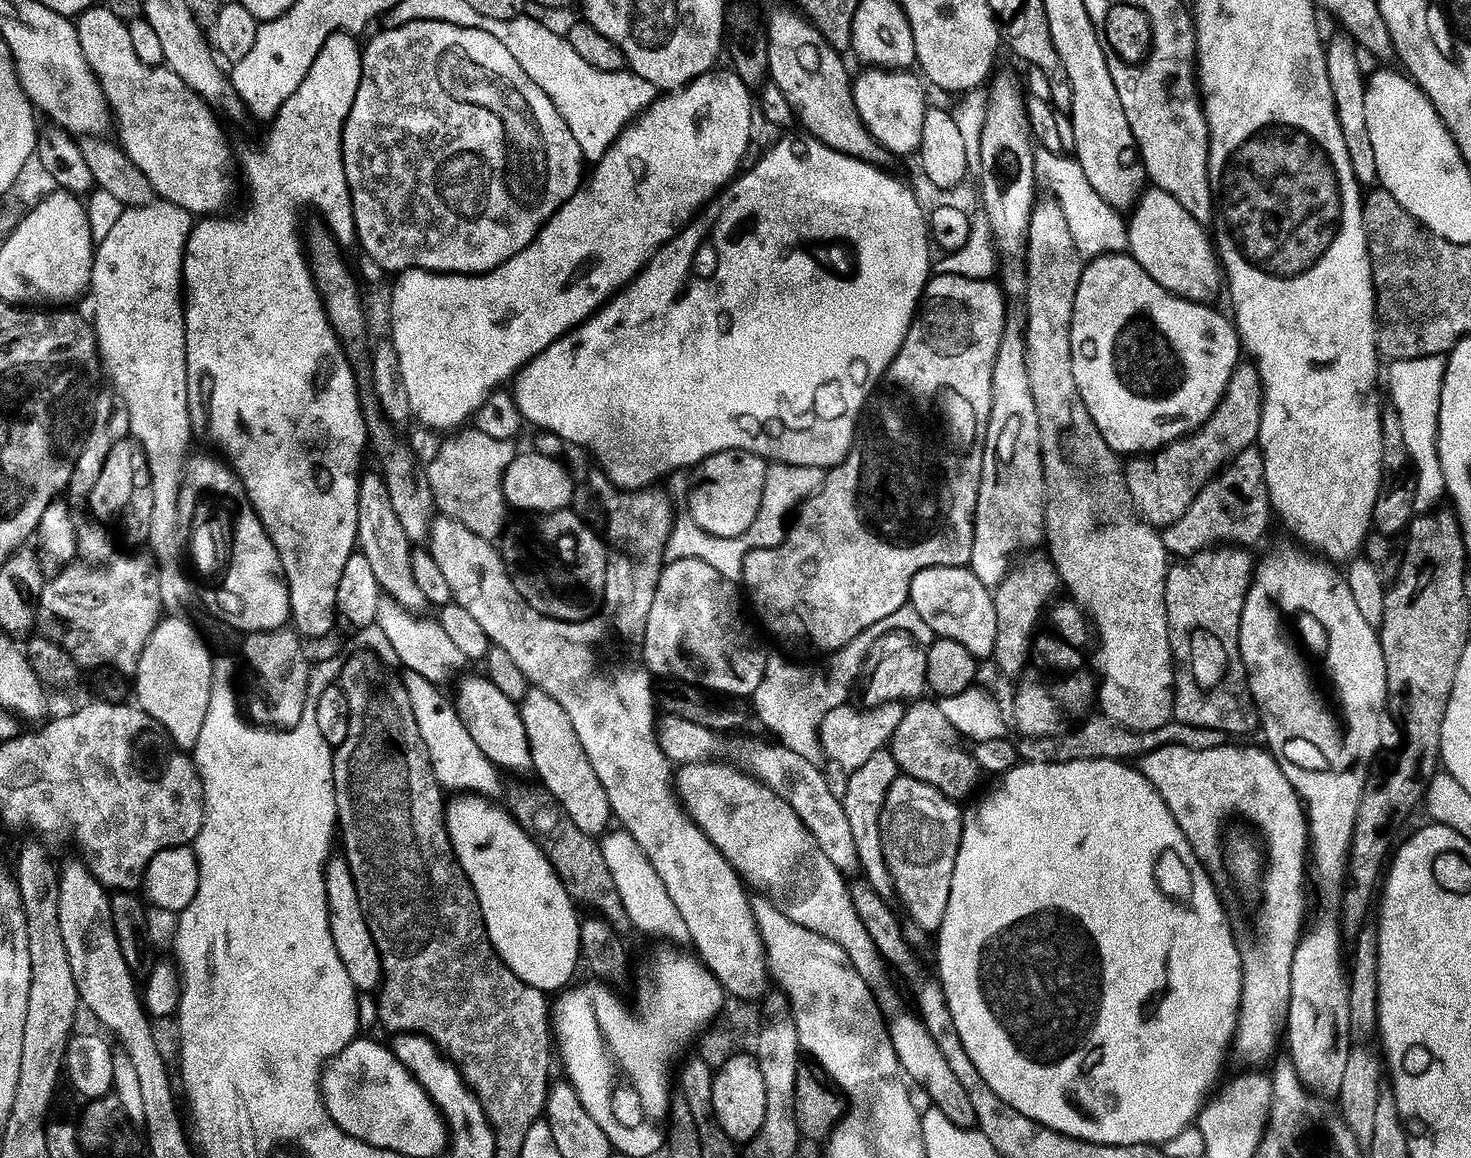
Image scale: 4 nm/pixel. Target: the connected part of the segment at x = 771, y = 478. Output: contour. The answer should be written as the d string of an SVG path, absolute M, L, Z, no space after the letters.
M779 462L773 463L766 474L766 486L762 490L762 504L758 506L758 514L754 514L754 522L750 522L750 530L746 530L734 538L720 538L716 535L710 535L709 532L704 532L701 527L698 527L692 521L691 516L684 514L681 515L681 520L679 517L673 523L672 533L668 535L666 545L667 555L673 560L698 558L702 562L710 562L710 566L714 566L714 570L718 570L718 574L722 574L733 582L739 581L744 575L744 559L746 558L746 554L750 554L750 550L754 550L755 548L769 548L770 546L781 544L786 535L786 523L784 524L784 519L788 515L791 517L805 501L820 491L821 486L824 485L825 475L825 469L818 466L794 466L793 464L781 464Z

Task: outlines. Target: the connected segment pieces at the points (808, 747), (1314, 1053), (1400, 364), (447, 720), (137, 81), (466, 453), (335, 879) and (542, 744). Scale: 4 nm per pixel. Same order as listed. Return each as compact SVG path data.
M907 603L894 610L894 614L886 614L886 618L874 622L874 626L866 626L866 630L862 630L858 638L850 638L846 646L827 653L823 658L816 658L820 660L813 664L799 664L798 661L787 660L784 656L769 655L762 670L762 682L758 682L750 697L750 708L754 716L776 735L773 737L785 748L794 750L794 754L802 754L802 758L807 760L819 761L822 756L818 739L820 723L830 710L849 699L848 691L855 684L857 687L869 650L888 632L918 634L920 643L925 646L934 639L930 626L926 626L918 610L914 610L911 604Z
M1324 912L1313 924L1311 921L1301 935L1290 970L1290 1002L1286 1013L1287 1059L1305 1088L1328 1098L1339 1093L1346 1058L1354 1046L1350 1038L1349 973L1343 946L1337 913Z
M1419 356L1413 360L1393 360L1387 365L1388 392L1392 395L1392 404L1396 407L1396 420L1400 423L1400 438L1404 448L1416 467L1416 484L1412 488L1412 497L1416 512L1423 514L1435 509L1440 499L1445 499L1446 489L1442 466L1438 462L1438 406L1440 391L1444 382L1445 361L1440 356Z
M405 671L402 676L406 690L410 694L410 702L416 709L416 720L420 724L420 733L426 742L426 750L432 759L432 769L436 775L436 781L440 783L441 789L456 788L452 790L463 790L468 794L479 794L489 798L496 798L501 795L500 776L496 765L492 764L486 754L482 754L482 750L478 750L474 738L470 738L470 730L466 730L466 726L462 726L462 718L458 718L456 713L456 705L451 699L448 700L440 693L441 689L437 685L431 684L426 678L422 678L422 674L414 674Z
M93 6L86 9L85 12L79 13L75 17L76 33L78 34L78 42L82 46L82 54L86 58L86 62L90 66L90 70L96 76L96 81L100 83L100 88L104 92L104 98L108 101L111 115L114 117L114 132L120 135L118 144L123 149L125 155L128 156L130 162L134 164L149 179L155 195L161 201L169 204L177 204L183 208L185 212L193 214L216 214L219 213L220 207L228 200L228 191L232 188L232 164L228 161L228 140L224 137L224 132L220 129L217 113L202 99L194 90L190 90L190 86L186 86L186 82L182 82L182 78L178 78L178 74L174 74L167 66L152 67L141 62L138 55L134 52L133 43L130 42L130 30L127 23L115 17L105 6Z
M474 426L449 436L452 437L441 442L432 461L426 464L435 507L443 515L463 522L475 536L495 541L501 535L500 527L504 524L506 513L504 471L506 466L510 466L514 455L513 441L492 438Z
M329 855L324 866L324 881L330 918L330 938L334 938L334 950L338 950L338 958L342 966L346 966L346 974L350 974L350 982L355 986L357 993L375 993L379 989L381 977L378 946L374 946L370 926L366 926L366 914L362 914L362 902L358 902L358 890L354 886L350 866L343 855Z
M529 687L519 703L520 717L526 728L528 745L531 748L532 768L537 772L541 785L559 801L572 822L593 836L601 835L612 818L609 799L594 768L586 758L578 741L574 726L566 710L540 688Z

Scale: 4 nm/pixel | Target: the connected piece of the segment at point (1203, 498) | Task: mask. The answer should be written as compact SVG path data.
M1251 446L1216 473L1189 504L1180 518L1163 529L1164 547L1173 557L1183 558L1223 542L1228 546L1252 546L1264 536L1270 520L1268 491L1264 481L1264 459L1259 447Z

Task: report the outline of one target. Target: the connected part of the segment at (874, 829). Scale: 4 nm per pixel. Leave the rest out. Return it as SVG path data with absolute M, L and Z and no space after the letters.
M883 747L872 754L869 759L849 771L842 791L842 803L846 810L846 822L850 822L850 832L854 834L854 846L858 850L860 869L866 882L878 893L879 896L888 898L893 895L892 875L886 866L886 858L882 850L882 834L880 833L880 815L882 806L886 802L886 790L890 790L890 782L901 775L900 767L891 751Z

